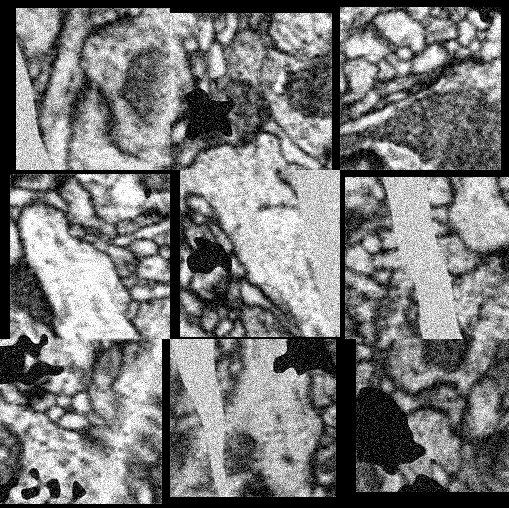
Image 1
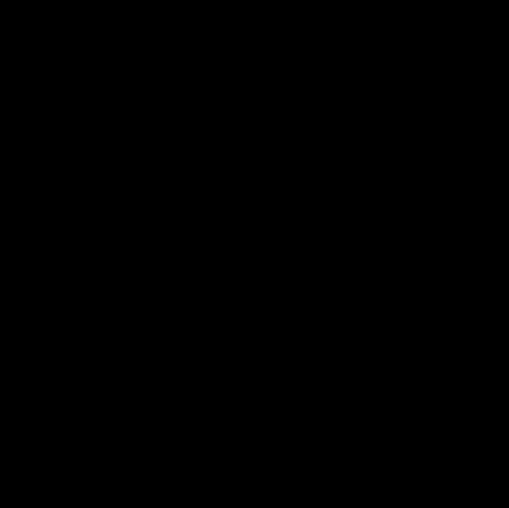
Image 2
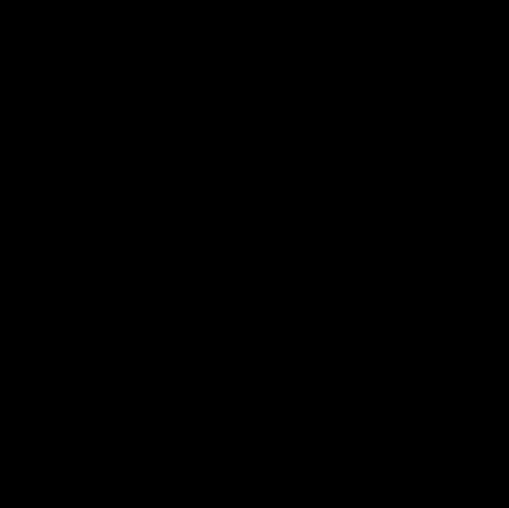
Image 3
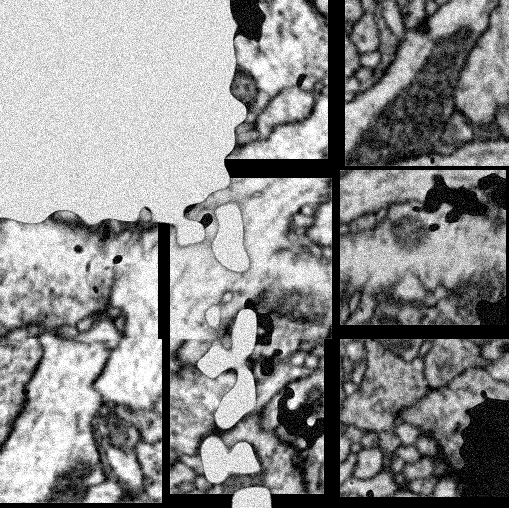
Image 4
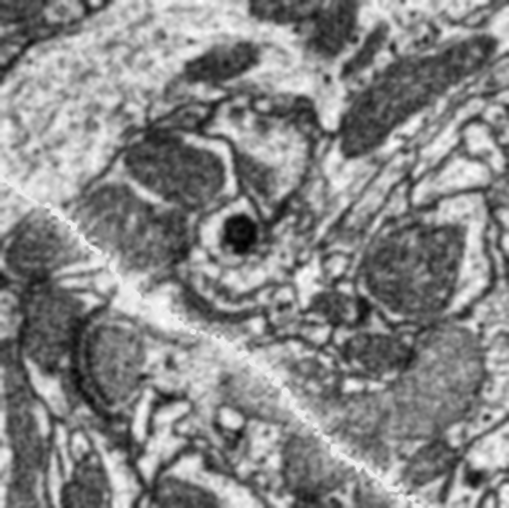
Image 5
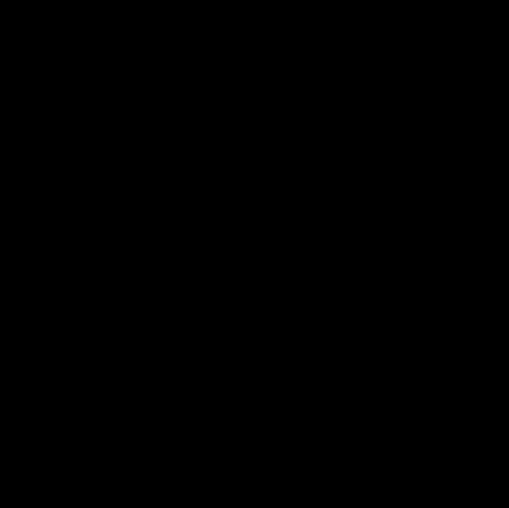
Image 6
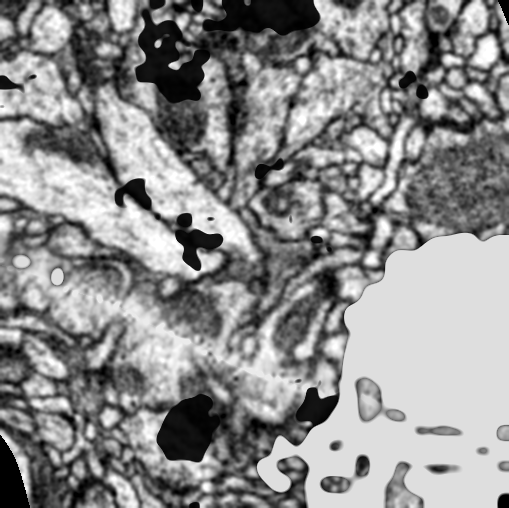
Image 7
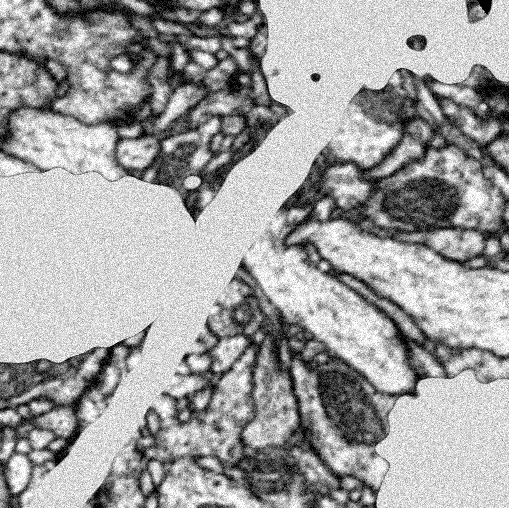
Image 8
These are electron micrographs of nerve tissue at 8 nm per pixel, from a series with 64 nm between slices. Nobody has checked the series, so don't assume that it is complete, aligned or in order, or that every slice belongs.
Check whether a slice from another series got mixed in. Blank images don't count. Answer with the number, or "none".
5

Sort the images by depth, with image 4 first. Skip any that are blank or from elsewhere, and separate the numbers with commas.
4, 7, 8, 1

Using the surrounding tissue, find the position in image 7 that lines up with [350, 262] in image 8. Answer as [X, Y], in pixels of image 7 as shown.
[151, 230]

